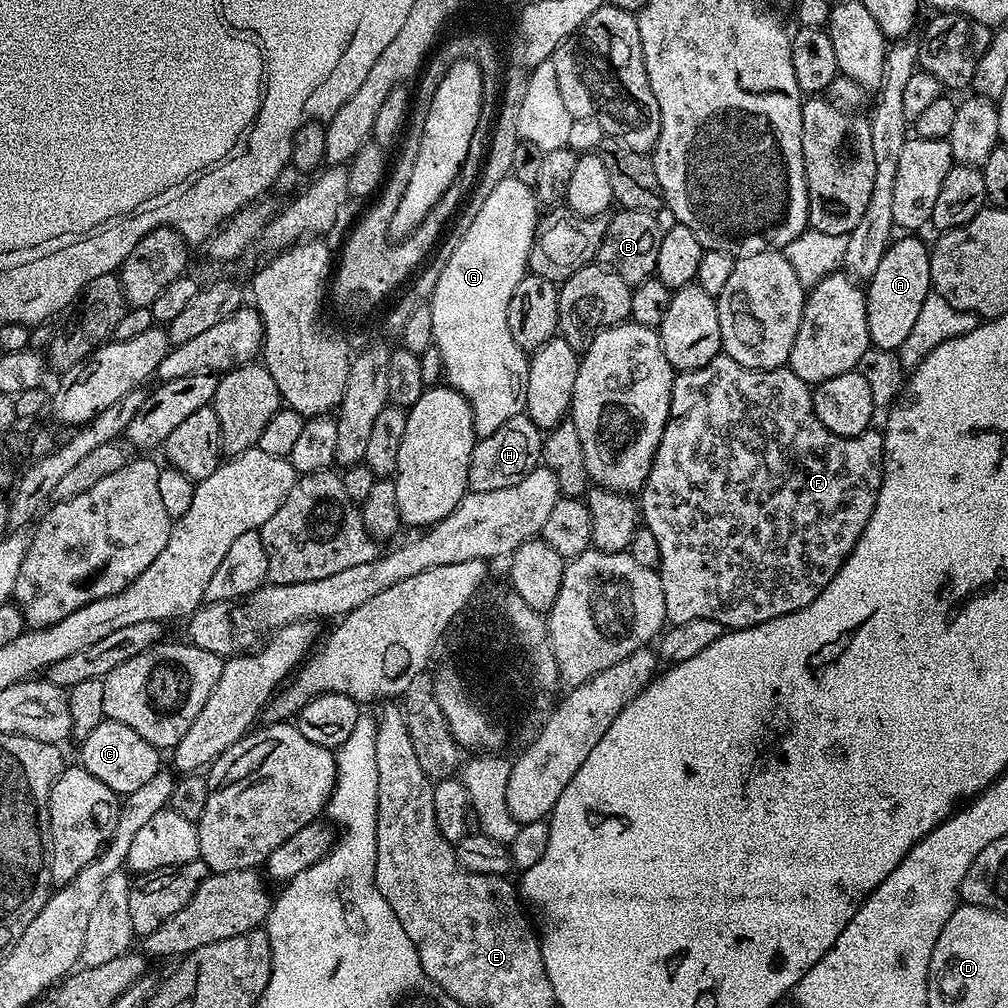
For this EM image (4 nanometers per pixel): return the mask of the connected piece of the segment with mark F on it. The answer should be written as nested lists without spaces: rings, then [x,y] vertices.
[[[721,354],[715,356],[710,362],[706,362],[706,366],[702,366],[698,370],[676,372],[672,377],[668,421],[662,430],[662,438],[658,442],[658,450],[654,454],[654,462],[650,466],[650,474],[646,478],[646,482],[640,487],[638,493],[638,507],[643,527],[648,528],[650,534],[654,534],[654,538],[658,542],[658,550],[660,551],[660,566],[658,571],[660,573],[660,581],[662,582],[662,594],[666,598],[667,623],[674,625],[681,624],[682,622],[694,622],[694,618],[710,618],[710,622],[718,622],[726,630],[735,630],[738,628],[758,626],[770,618],[785,616],[786,614],[797,612],[806,606],[810,606],[810,602],[814,602],[814,598],[818,598],[818,594],[822,594],[822,590],[834,578],[834,574],[838,574],[838,570],[844,565],[844,560],[854,550],[854,546],[858,542],[862,530],[866,530],[866,522],[870,522],[870,518],[874,514],[874,506],[878,502],[878,494],[884,481],[884,462],[884,438],[879,431],[869,430],[857,436],[839,436],[830,430],[826,430],[826,426],[822,426],[822,422],[818,422],[818,418],[814,414],[812,388],[804,384],[802,378],[798,378],[798,374],[794,374],[791,368],[787,366],[783,368],[768,368],[765,372],[759,372],[756,368],[743,368],[738,362],[734,362],[734,358]]]

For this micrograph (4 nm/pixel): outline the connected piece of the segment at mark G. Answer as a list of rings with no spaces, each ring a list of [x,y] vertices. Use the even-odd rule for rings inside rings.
[[[511,174],[479,203],[476,217],[469,222],[456,249],[449,254],[444,269],[435,277],[430,307],[433,314],[432,343],[442,354],[444,380],[464,395],[472,411],[476,435],[483,438],[494,434],[498,426],[524,412],[529,357],[518,346],[518,342],[514,342],[514,334],[510,334],[508,307],[518,282],[522,282],[528,272],[530,246],[536,237],[538,223],[538,199],[527,183]]]

